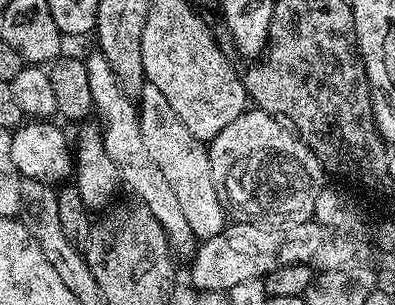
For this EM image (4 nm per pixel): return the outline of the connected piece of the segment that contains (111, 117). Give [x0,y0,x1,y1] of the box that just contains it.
[85,50,197,257]

